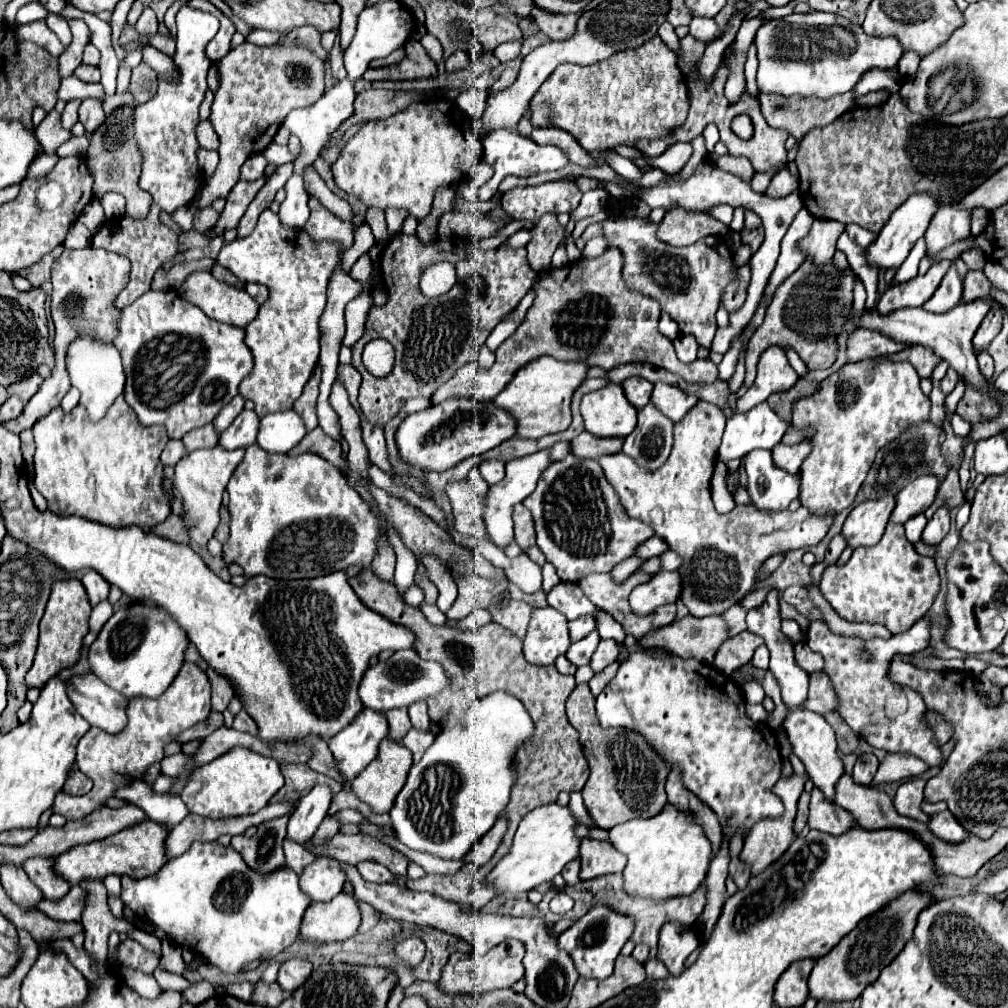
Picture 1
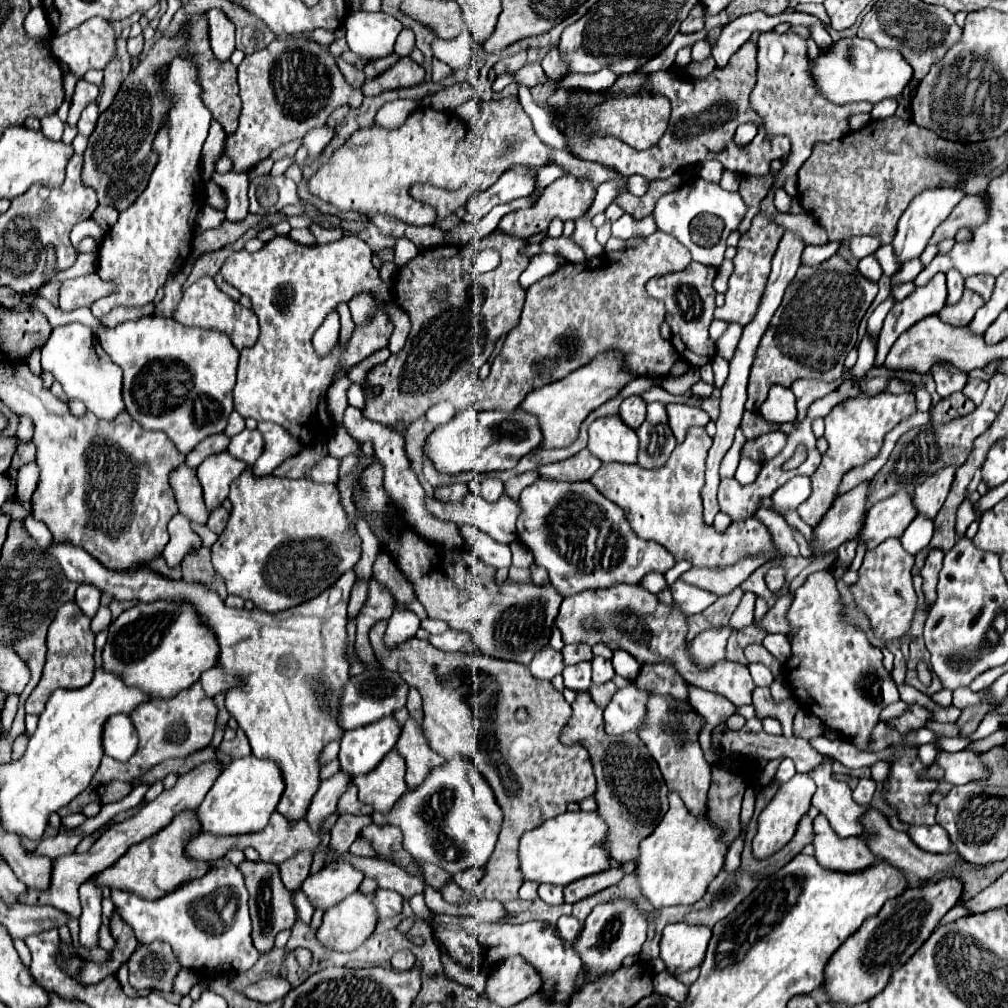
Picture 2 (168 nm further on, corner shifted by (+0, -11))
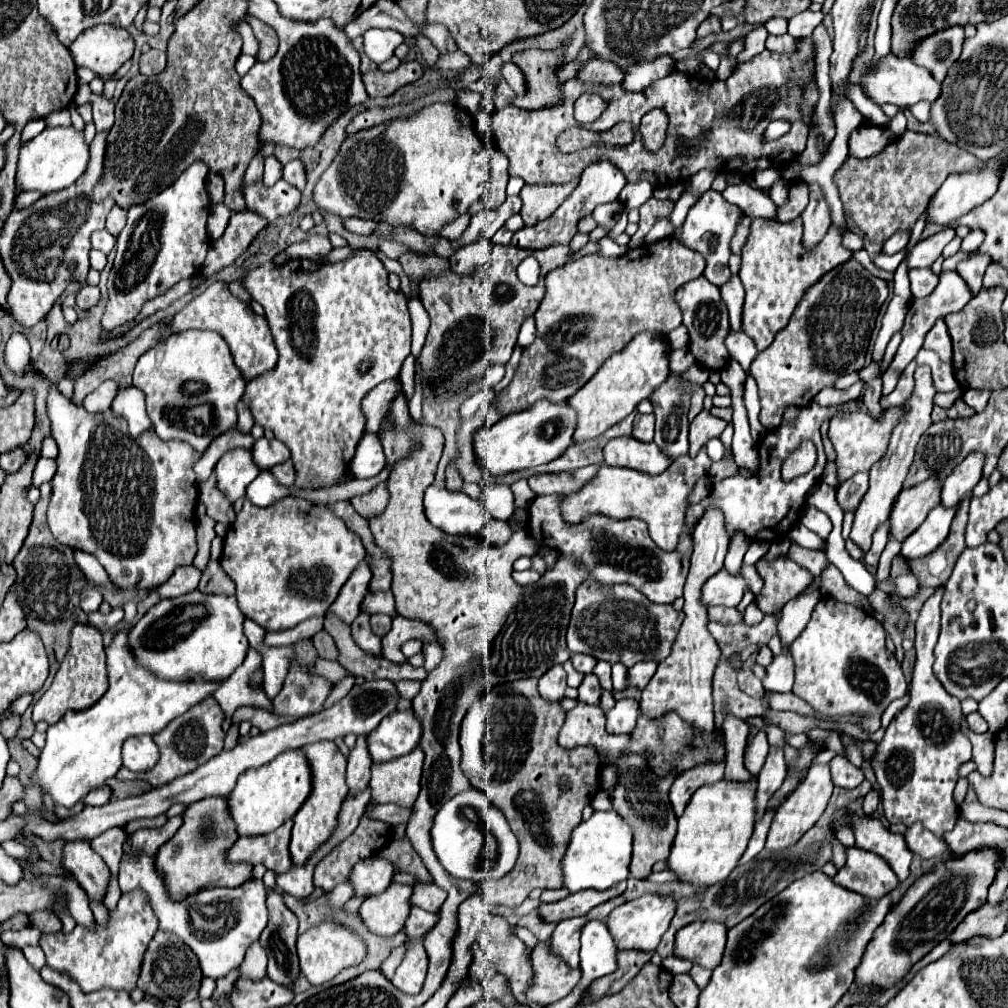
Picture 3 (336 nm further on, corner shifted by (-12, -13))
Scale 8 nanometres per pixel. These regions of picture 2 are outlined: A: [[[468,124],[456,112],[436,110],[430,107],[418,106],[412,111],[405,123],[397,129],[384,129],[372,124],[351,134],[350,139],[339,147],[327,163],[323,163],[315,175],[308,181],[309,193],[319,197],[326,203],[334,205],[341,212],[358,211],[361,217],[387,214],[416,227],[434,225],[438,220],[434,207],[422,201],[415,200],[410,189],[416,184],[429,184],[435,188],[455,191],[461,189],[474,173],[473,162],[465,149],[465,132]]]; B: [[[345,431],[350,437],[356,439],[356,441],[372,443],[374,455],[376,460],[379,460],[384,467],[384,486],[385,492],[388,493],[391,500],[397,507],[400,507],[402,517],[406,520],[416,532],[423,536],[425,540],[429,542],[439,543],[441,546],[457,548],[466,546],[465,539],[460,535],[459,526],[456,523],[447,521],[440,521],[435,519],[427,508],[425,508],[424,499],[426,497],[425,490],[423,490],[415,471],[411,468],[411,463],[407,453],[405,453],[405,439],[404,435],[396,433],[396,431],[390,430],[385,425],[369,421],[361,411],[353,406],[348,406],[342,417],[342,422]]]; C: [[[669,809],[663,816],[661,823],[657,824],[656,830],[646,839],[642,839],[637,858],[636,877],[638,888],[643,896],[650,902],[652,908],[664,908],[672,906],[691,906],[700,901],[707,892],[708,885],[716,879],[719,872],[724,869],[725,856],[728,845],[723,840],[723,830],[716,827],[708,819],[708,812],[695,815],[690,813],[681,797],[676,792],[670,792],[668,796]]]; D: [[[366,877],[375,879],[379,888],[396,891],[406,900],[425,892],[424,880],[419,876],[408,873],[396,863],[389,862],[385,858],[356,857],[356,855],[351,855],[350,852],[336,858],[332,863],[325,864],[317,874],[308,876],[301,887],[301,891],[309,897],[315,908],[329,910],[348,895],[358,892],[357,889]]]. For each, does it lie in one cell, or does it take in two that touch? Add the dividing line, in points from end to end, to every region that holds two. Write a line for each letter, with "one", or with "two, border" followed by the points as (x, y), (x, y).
A: one
B: one
C: one
D: two, border (341, 857), (346, 858), (365, 877)

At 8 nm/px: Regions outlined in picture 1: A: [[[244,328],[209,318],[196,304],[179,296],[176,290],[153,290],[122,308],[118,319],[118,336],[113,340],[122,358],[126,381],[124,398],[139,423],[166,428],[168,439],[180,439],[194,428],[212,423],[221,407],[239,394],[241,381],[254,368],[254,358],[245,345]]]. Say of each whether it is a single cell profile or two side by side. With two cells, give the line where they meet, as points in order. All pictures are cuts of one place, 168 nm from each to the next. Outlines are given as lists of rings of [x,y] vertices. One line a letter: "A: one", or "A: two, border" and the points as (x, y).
A: one

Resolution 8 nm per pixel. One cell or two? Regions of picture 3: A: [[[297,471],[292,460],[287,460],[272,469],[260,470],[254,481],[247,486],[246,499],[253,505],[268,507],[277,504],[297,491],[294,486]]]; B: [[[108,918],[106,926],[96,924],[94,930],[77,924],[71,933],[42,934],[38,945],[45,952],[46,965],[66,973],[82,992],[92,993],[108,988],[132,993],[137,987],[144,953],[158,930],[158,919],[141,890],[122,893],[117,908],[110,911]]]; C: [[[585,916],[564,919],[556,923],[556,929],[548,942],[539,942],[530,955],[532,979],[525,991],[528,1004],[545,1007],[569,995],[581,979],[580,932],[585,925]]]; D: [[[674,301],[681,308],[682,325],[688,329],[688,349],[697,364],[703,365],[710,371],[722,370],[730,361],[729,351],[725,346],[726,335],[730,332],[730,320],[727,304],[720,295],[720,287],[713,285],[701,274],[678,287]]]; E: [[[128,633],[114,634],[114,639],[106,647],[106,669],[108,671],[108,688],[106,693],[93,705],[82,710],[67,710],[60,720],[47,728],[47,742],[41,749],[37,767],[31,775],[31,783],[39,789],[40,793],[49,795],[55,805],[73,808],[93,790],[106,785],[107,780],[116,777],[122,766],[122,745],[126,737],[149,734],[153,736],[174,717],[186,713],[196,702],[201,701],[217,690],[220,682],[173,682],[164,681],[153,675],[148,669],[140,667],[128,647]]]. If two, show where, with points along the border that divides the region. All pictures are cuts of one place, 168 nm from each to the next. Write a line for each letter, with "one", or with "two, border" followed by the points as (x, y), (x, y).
A: two, border (270, 469), (272, 474), (282, 483), (293, 486)
B: one
C: two, border (549, 942), (550, 949), (569, 967), (579, 968)
D: one
E: one

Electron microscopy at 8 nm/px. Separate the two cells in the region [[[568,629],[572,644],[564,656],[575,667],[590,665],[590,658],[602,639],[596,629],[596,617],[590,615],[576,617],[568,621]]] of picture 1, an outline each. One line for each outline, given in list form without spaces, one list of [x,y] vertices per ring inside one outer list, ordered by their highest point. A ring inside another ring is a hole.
[[[590,615],[576,617],[574,620],[568,621],[568,629],[572,642],[585,639],[589,632],[596,629],[596,617]]]
[[[594,629],[592,632],[589,632],[588,636],[585,636],[585,639],[572,642],[571,647],[564,656],[566,656],[566,659],[569,659],[570,663],[573,663],[575,667],[590,665],[590,658],[593,656],[601,639],[597,629]]]

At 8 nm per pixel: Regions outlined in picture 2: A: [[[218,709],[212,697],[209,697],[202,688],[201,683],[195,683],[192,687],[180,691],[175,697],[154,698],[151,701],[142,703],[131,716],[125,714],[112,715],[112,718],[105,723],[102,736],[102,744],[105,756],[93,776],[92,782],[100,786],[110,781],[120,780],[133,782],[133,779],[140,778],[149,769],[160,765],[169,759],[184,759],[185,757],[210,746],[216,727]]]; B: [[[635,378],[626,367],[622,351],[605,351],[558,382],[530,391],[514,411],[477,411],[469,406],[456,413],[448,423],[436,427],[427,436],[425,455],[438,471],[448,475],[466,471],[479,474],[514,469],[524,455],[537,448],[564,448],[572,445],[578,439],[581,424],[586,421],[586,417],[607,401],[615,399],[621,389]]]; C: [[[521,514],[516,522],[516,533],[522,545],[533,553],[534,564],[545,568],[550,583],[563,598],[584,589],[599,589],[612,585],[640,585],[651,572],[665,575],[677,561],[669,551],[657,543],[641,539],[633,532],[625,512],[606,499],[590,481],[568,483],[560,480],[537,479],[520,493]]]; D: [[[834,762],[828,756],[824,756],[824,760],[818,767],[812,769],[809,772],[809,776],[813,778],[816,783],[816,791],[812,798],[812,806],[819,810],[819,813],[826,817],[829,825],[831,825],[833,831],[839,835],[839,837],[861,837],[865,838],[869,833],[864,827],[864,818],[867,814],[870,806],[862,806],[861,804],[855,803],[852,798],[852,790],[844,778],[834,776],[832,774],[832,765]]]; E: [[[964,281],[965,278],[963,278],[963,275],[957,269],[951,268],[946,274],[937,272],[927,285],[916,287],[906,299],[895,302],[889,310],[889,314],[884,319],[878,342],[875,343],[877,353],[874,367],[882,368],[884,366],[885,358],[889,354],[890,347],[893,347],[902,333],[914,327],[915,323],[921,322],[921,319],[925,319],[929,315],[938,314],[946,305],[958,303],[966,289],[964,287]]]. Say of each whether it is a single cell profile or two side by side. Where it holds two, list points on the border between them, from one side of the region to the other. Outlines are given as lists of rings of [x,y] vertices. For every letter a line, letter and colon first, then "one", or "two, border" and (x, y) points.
A: two, border (130, 716), (132, 725), (137, 733), (138, 742), (136, 750), (123, 761), (105, 756)
B: two, border (518, 408), (537, 417), (541, 430), (541, 446)
C: one
D: one
E: two, border (946, 274), (947, 289), (946, 304)

